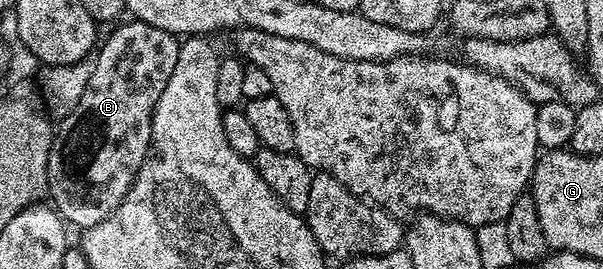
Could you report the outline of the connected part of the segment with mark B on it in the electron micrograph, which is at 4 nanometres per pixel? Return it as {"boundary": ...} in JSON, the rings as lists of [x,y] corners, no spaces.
{"boundary":[[[120,22],[120,27],[104,41],[103,48],[101,43],[80,103],[62,120],[63,128],[59,127],[54,136],[48,160],[49,195],[51,199],[55,198],[53,206],[64,224],[72,228],[86,229],[108,219],[112,213],[111,206],[131,188],[140,165],[151,151],[151,122],[155,106],[161,93],[165,93],[165,85],[169,85],[169,77],[173,77],[173,65],[177,65],[180,40],[176,36],[165,29],[157,29],[157,25],[130,22]]]}

